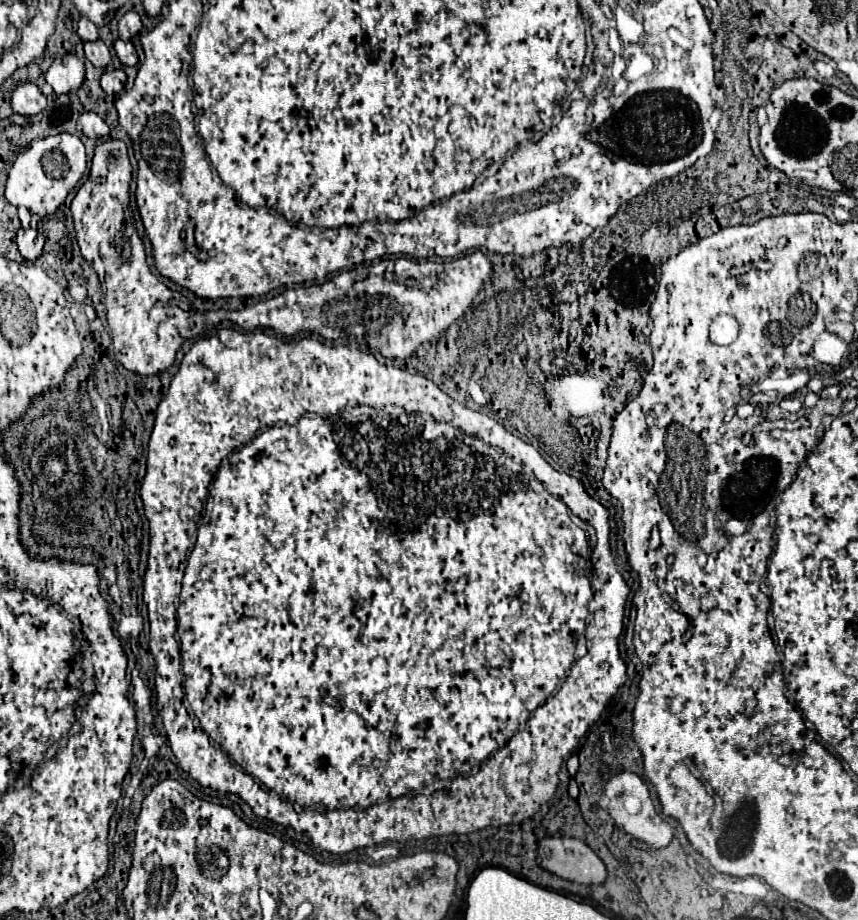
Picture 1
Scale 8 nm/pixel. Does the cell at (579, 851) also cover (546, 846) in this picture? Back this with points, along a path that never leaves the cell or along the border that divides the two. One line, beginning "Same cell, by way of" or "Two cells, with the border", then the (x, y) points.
Same cell, by way of (577, 856), (557, 851)

